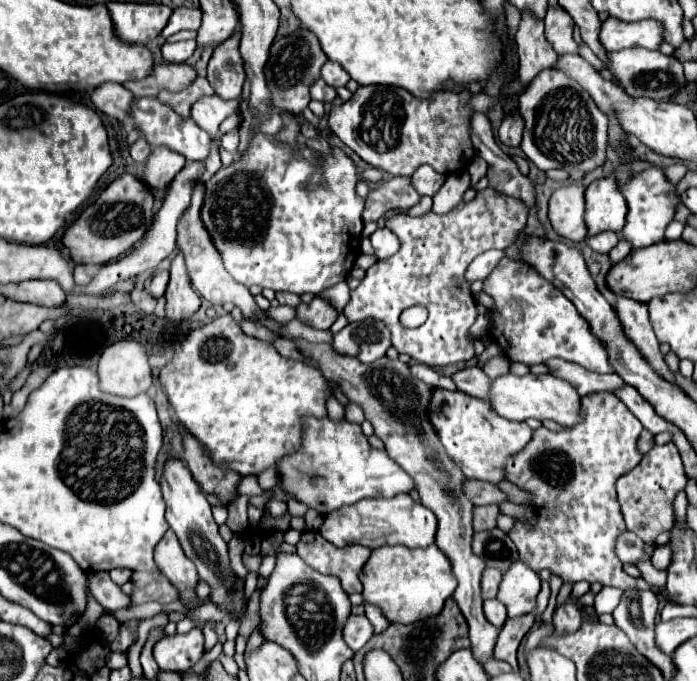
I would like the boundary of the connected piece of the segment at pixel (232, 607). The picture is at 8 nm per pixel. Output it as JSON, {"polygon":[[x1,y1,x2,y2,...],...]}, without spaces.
{"polygon":[[170,458,164,468,164,476,160,480,162,484,162,494,166,500,166,520,170,528,176,532,184,554,196,564,198,576,208,582,210,594,208,600,220,608,228,610,230,616,244,620,246,618,246,596,244,596,244,582,238,578,238,574,232,572,230,568,230,556,228,556,228,544,220,536,218,524,212,518,210,504,202,492,202,488,196,484,192,478,190,470,182,460]]}

